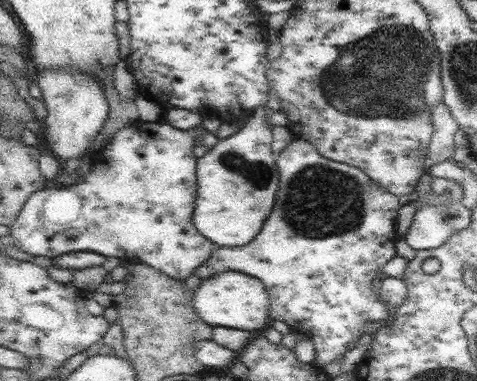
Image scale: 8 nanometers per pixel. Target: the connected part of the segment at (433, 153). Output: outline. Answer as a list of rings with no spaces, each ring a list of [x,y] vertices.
[[[439,102],[438,106],[434,107],[434,124],[435,134],[426,154],[426,168],[453,159],[456,149],[454,138],[459,124],[445,102]]]

